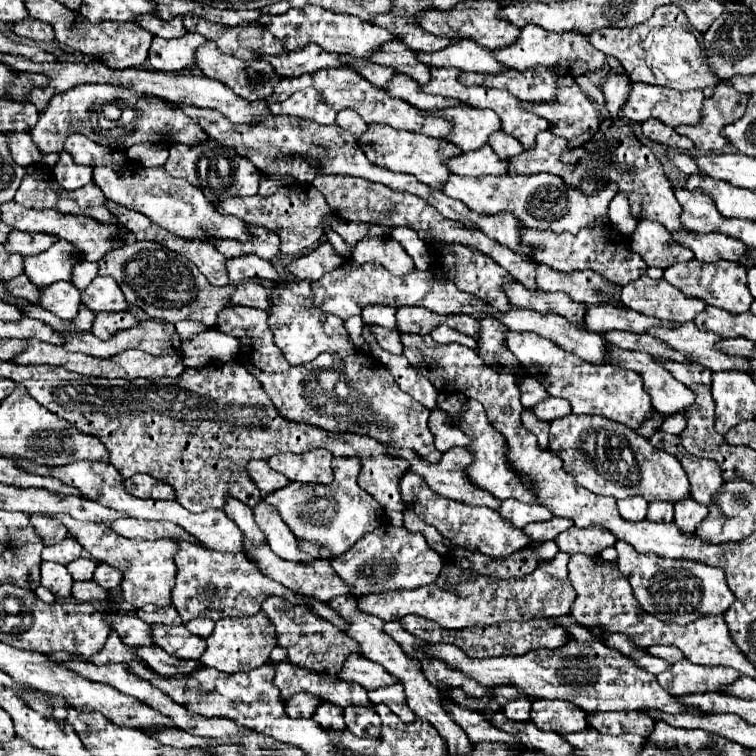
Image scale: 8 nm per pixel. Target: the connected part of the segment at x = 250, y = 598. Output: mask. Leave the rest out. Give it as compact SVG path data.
M177 541L177 553L175 553L175 565L177 565L177 579L171 593L171 605L179 611L183 623L189 623L195 617L209 617L213 621L221 617L231 617L237 613L255 615L261 609L261 603L269 595L285 597L293 603L305 601L315 613L337 625L339 629L345 629L345 621L325 603L307 599L301 595L291 593L281 583L265 577L255 563L251 563L243 553L221 553L217 549L209 549L201 543L191 541Z

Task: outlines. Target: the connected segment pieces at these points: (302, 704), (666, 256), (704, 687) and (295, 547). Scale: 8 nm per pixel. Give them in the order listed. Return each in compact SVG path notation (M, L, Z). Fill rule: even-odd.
M297 693L295 697L285 701L285 711L287 711L289 717L305 717L305 719L309 719L315 713L319 703L321 703L321 699L315 697L315 695Z
M639 221L637 231L631 237L631 245L649 267L667 269L673 263L693 259L693 251L675 243L671 233L657 221Z
M683 659L673 663L665 673L657 675L659 685L673 695L689 695L689 693L707 693L717 691L719 687L733 683L741 673L729 667L705 667L693 665Z
M259 503L255 509L255 521L261 527L261 531L267 535L267 543L271 547L271 551L275 555L279 555L285 561L293 561L293 563L303 563L303 565L311 565L311 557L299 547L297 537L291 533L291 529L281 521L279 513L275 509L271 509L265 503Z

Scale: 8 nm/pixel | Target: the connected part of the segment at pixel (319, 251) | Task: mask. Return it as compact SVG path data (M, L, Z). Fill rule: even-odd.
M323 243L317 249L309 251L307 255L295 257L291 263L285 265L285 269L297 279L317 281L321 275L325 275L327 271L333 271L341 263L343 259L333 251L331 243Z

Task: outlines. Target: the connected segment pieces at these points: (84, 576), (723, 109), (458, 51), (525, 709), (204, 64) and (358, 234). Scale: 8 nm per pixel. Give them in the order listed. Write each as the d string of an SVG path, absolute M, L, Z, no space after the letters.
M79 557L77 561L71 561L67 565L67 569L69 569L69 573L71 573L73 579L77 579L77 581L89 581L89 579L93 579L93 573L97 569L97 563L93 559Z
M719 85L711 99L705 99L701 123L695 127L677 127L675 131L689 137L701 151L721 151L729 141L723 137L723 127L735 123L747 107L749 95L735 91L729 85Z
M469 39L453 43L437 53L417 53L417 59L431 67L455 67L475 73L503 73L507 69L495 59L491 49L485 49Z
M525 699L509 701L509 705L505 705L505 709L503 709L505 717L509 717L511 721L531 721L529 711L531 711L531 703Z
M207 41L205 45L201 45L195 53L197 57L197 67L211 79L221 81L223 85L231 87L239 97L247 99L247 101L259 101L259 99L269 99L269 95L273 95L273 89L279 85L281 77L275 73L273 65L269 65L267 61L241 61L235 59L227 53L221 53L221 49L217 49L217 45L213 45L213 41Z
M339 217L331 219L331 229L337 231L349 245L355 245L357 241L361 241L365 235L369 235L371 225L369 223L349 223L349 221L341 221Z

